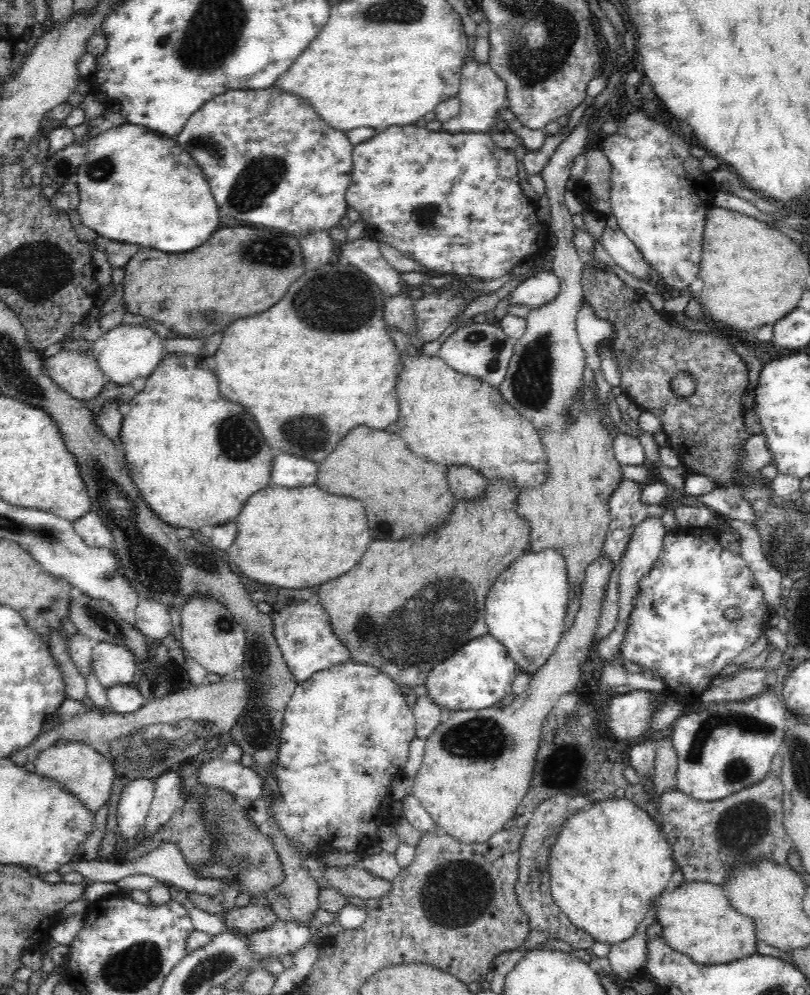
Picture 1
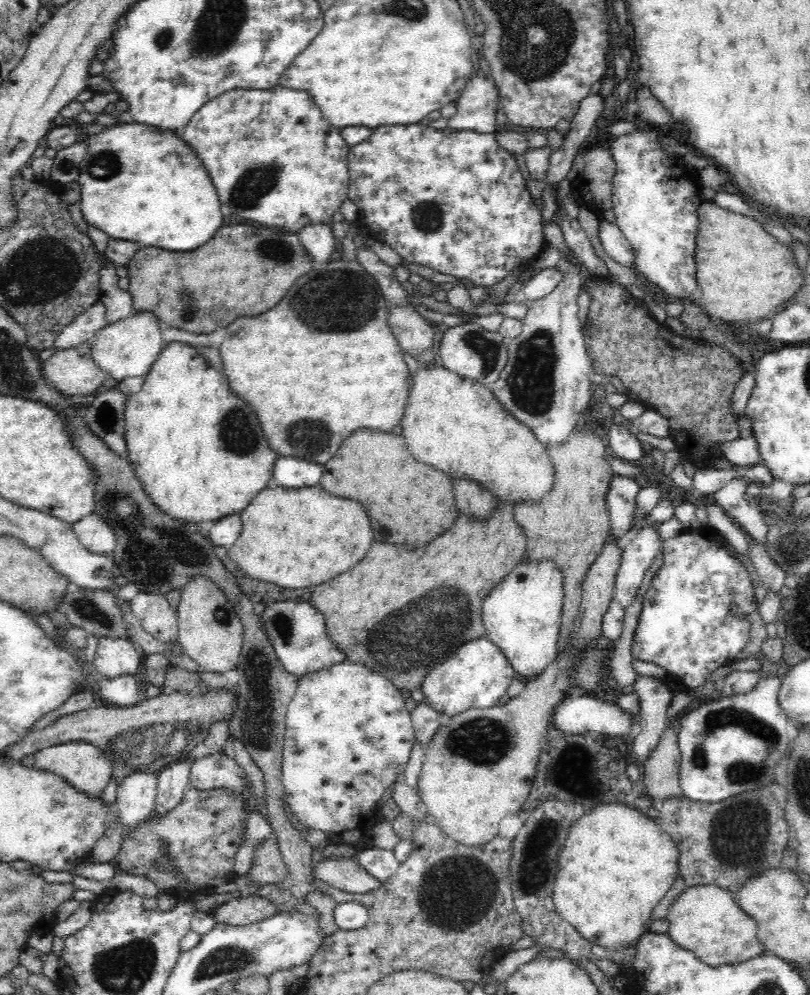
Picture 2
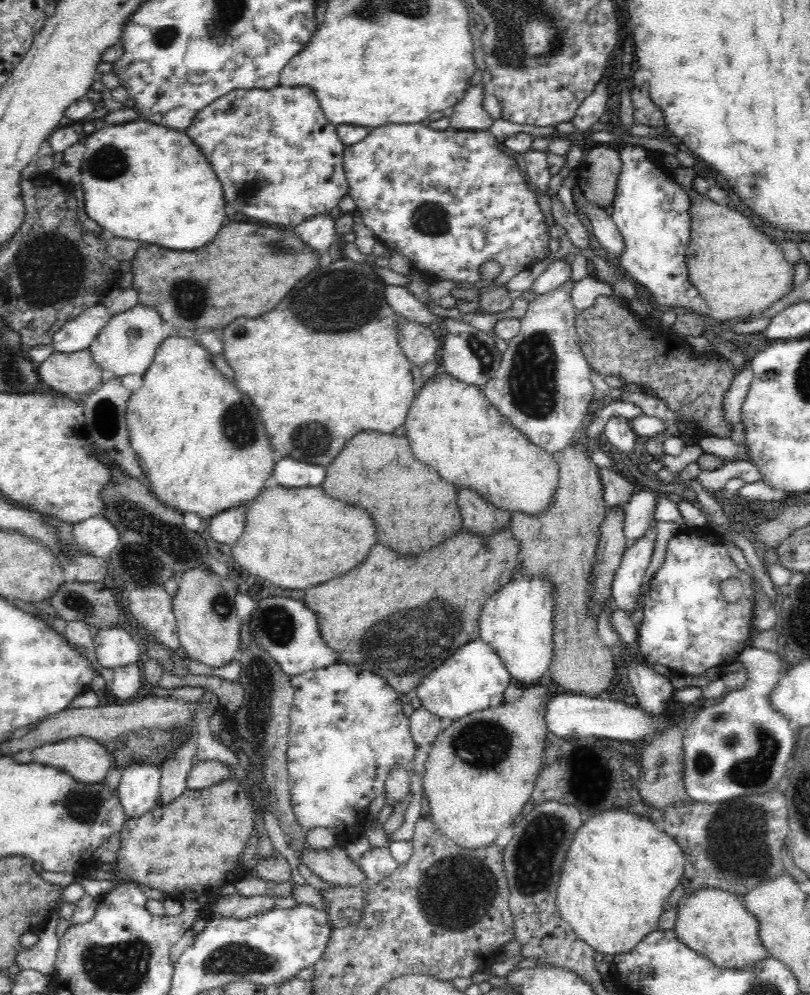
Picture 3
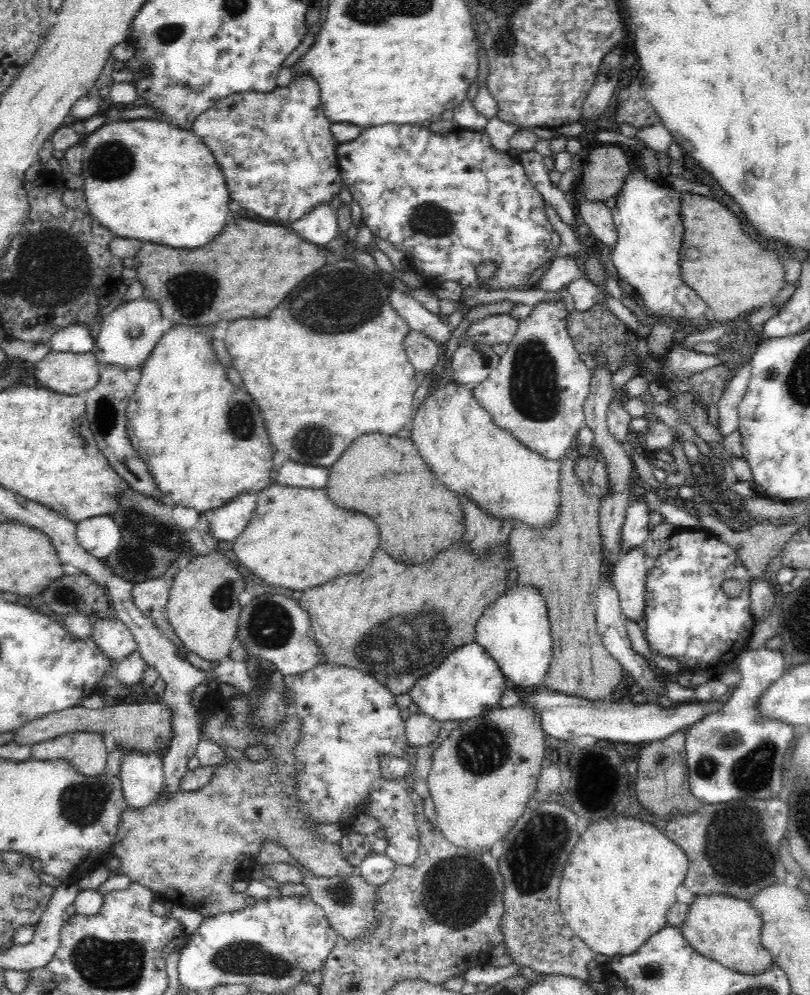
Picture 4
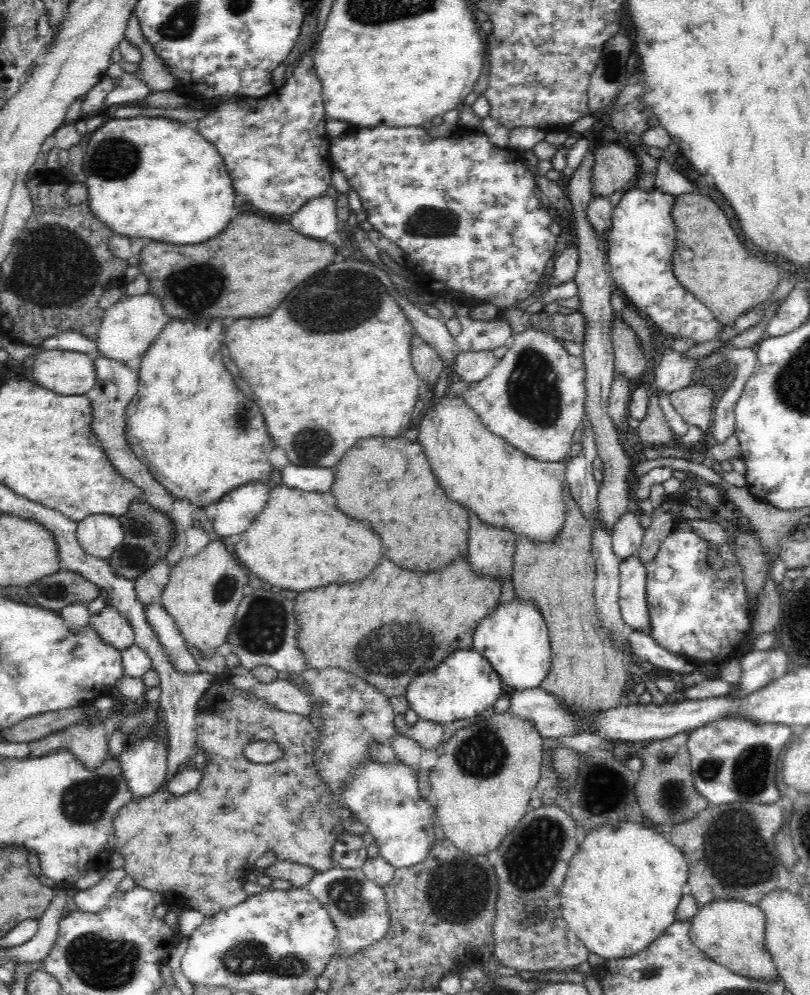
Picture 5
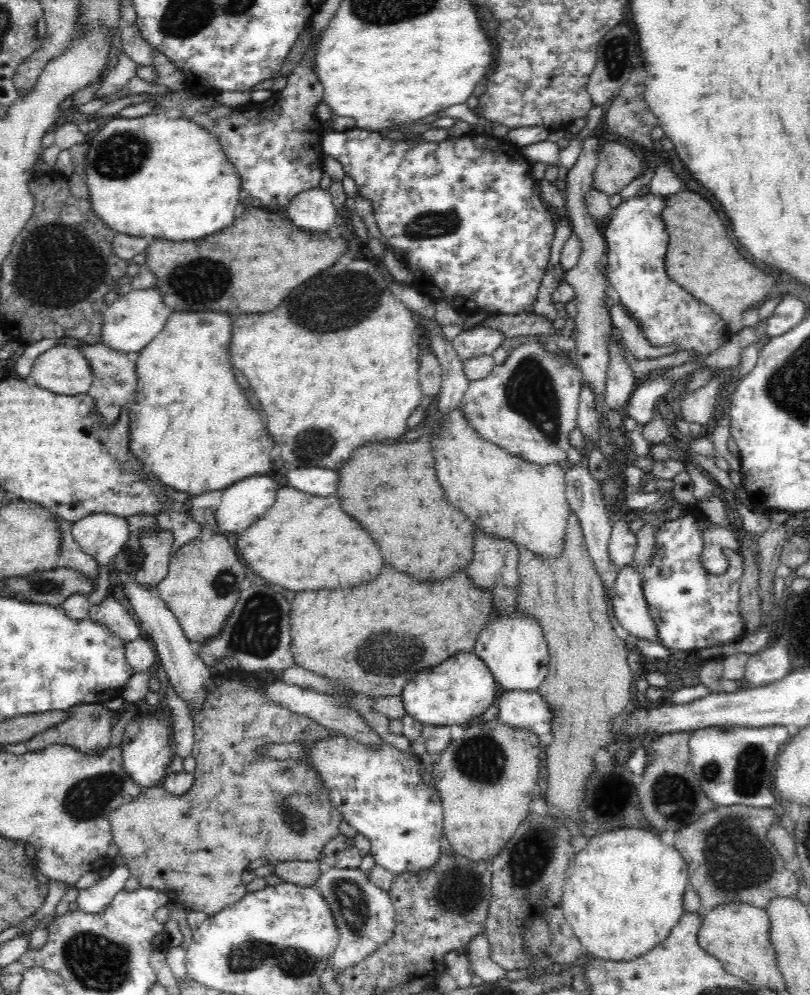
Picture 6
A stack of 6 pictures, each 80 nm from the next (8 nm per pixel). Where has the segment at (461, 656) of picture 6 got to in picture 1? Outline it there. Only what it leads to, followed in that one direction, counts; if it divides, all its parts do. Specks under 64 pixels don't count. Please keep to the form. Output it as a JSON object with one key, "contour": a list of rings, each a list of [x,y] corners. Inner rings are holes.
{"contour":[[[486,633],[470,639],[450,658],[434,666],[427,674],[425,687],[427,696],[442,710],[482,710],[494,707],[506,694],[511,693],[510,686],[517,673],[517,664],[506,652],[506,647]]]}

